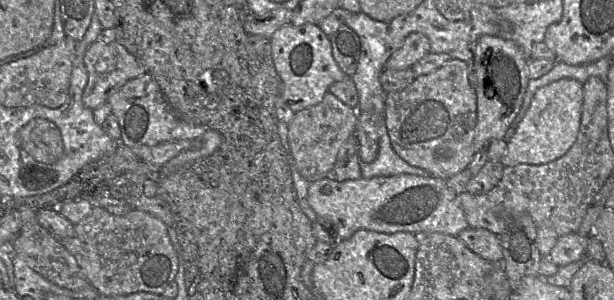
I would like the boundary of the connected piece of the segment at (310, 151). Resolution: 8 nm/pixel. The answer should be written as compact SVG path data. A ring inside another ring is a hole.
M330 91L319 104L295 113L288 124L288 143L290 157L299 174L309 183L328 179L327 175L336 164L340 148L355 135L357 121L357 110L344 104Z

